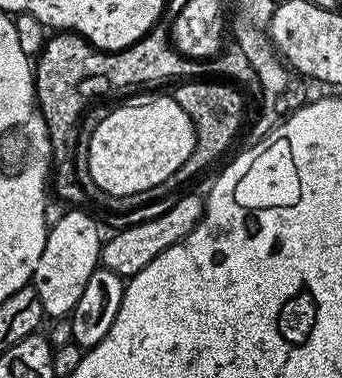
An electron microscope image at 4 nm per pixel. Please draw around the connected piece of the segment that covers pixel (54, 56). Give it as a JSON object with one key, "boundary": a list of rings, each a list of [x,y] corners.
{"boundary":[[[164,24],[153,26],[125,50],[100,50],[80,34],[53,33],[45,41],[39,54],[35,55],[34,81],[36,104],[44,117],[52,149],[50,166],[54,171],[55,197],[69,204],[83,203],[80,201],[86,198],[86,190],[84,194],[80,174],[76,171],[76,157],[79,154],[81,157],[82,154],[81,143],[80,146],[76,143],[76,133],[80,130],[80,117],[87,112],[88,106],[102,101],[103,98],[127,99],[124,97],[139,86],[156,86],[159,82],[176,84],[181,80],[200,80],[205,76],[212,80],[239,84],[241,87],[249,86],[253,92],[260,88],[258,76],[237,44],[229,45],[216,57],[207,60],[186,58],[173,46],[169,27]]]}

